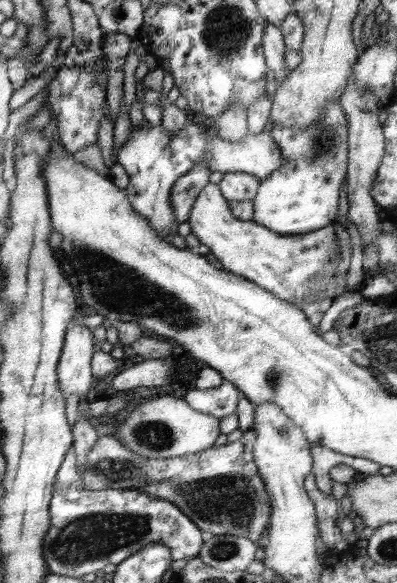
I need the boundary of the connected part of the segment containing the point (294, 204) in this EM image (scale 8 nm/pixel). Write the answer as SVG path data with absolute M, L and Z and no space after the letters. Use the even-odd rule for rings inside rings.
M330 101L319 125L302 132L286 126L268 130L283 151L284 165L261 180L252 202L252 221L283 235L304 235L336 220L340 189L350 165L347 118L339 101Z

